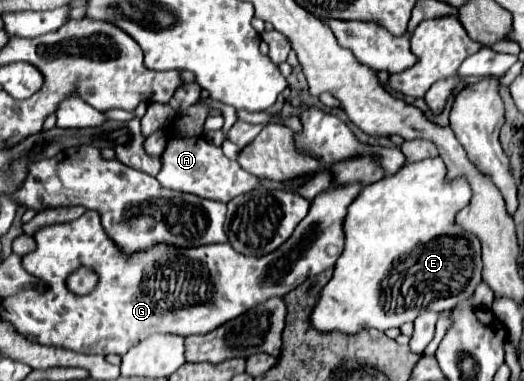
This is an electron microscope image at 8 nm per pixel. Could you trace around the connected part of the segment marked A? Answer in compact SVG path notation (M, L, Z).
M202 136L194 138L170 138L164 154L162 154L162 174L156 176L156 180L170 190L194 194L200 198L210 198L228 204L238 194L246 194L250 190L260 188L260 180L246 170L240 168L240 164L228 160L222 152L222 148L212 146Z

